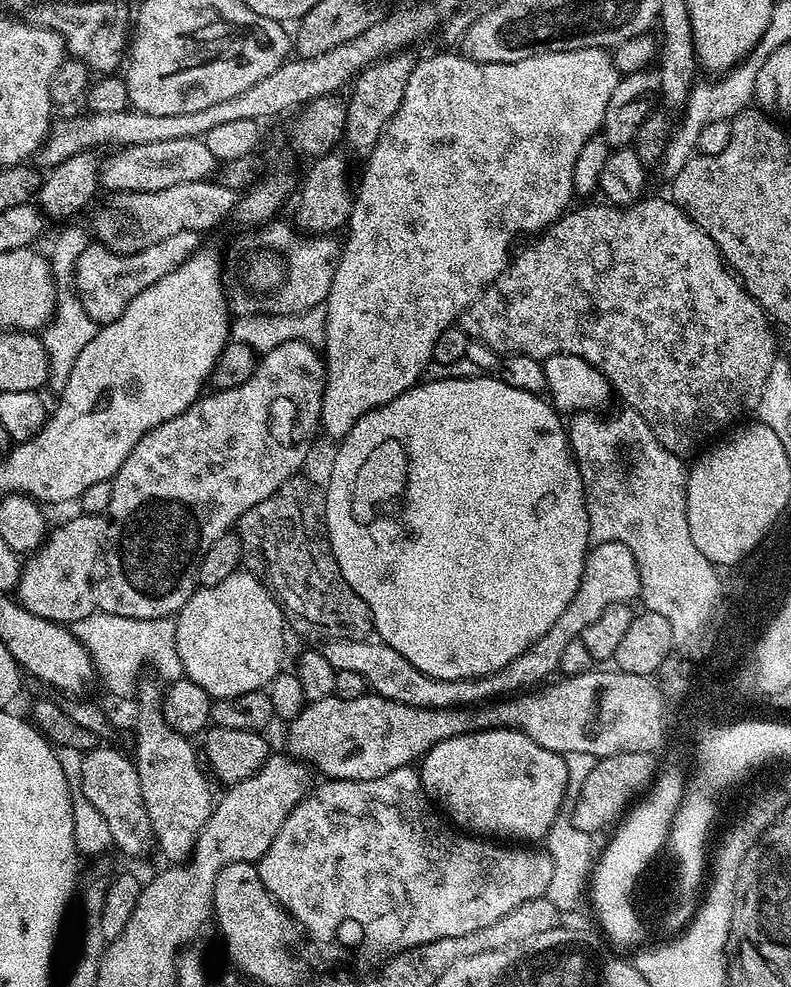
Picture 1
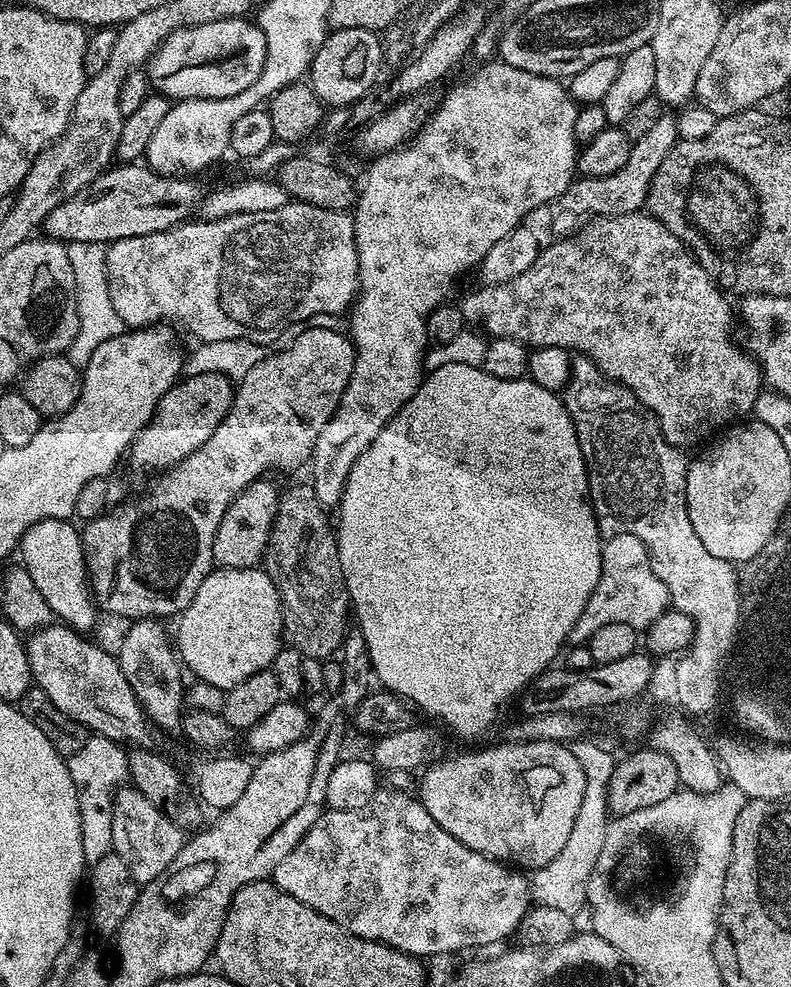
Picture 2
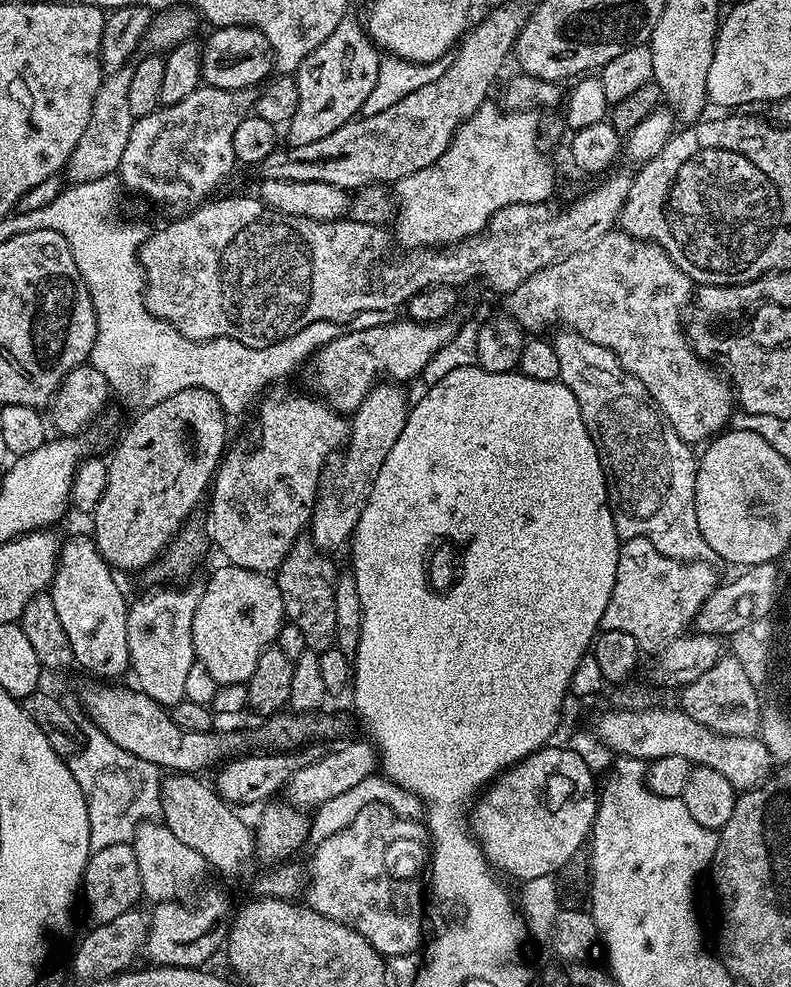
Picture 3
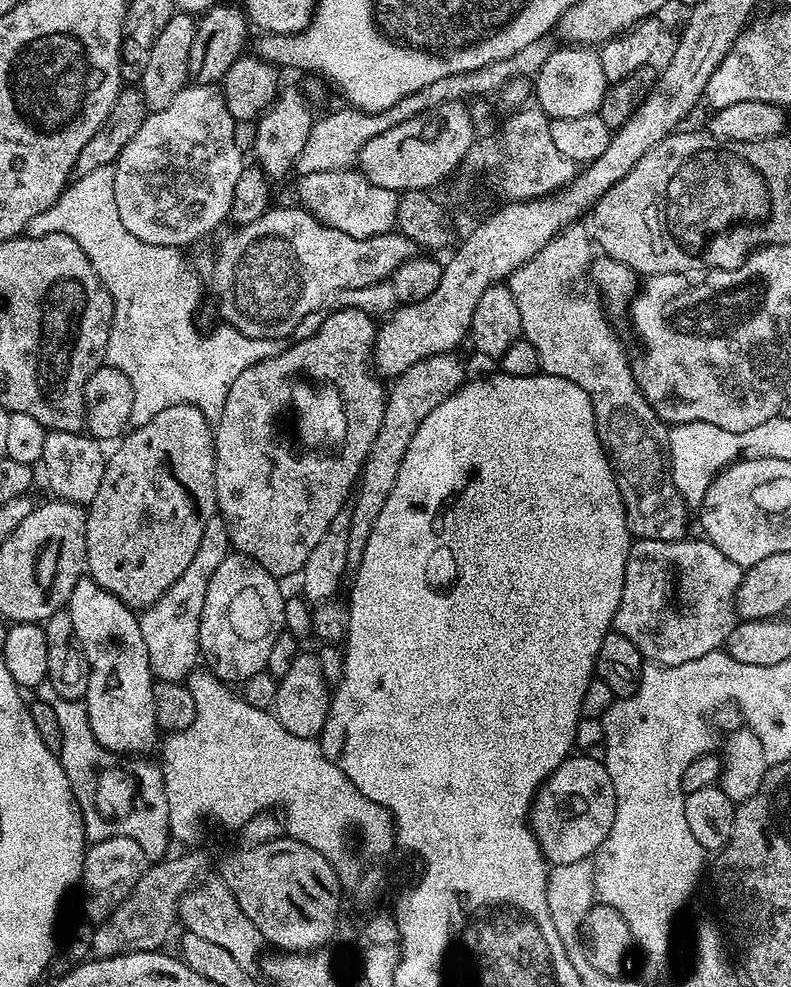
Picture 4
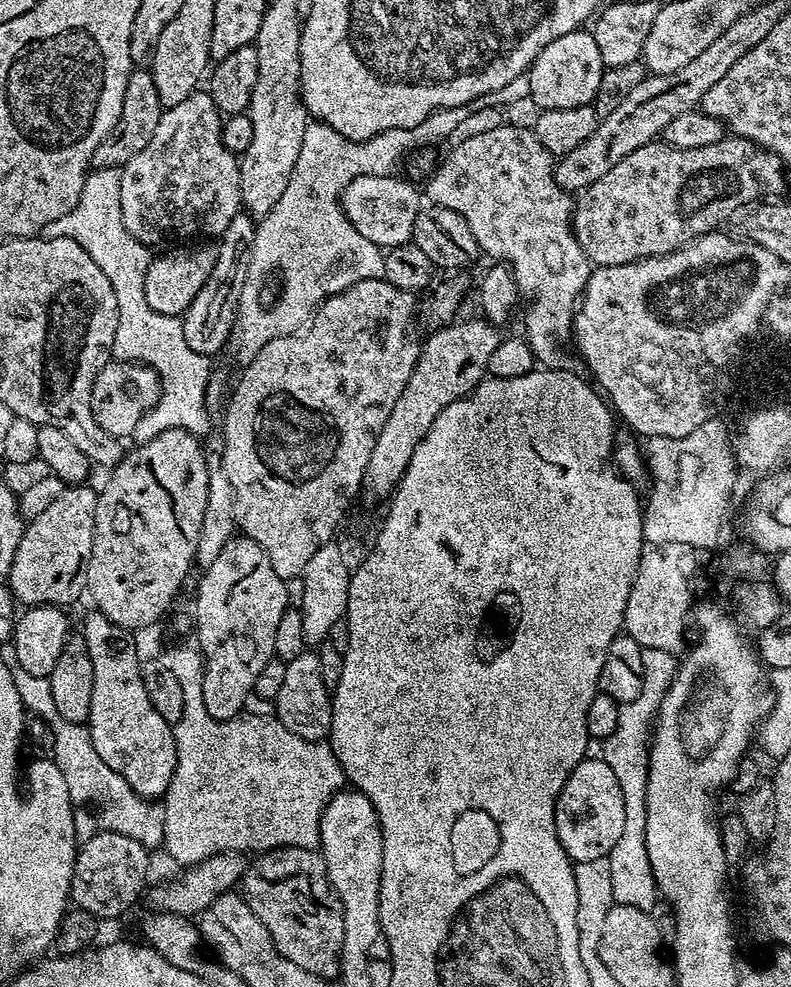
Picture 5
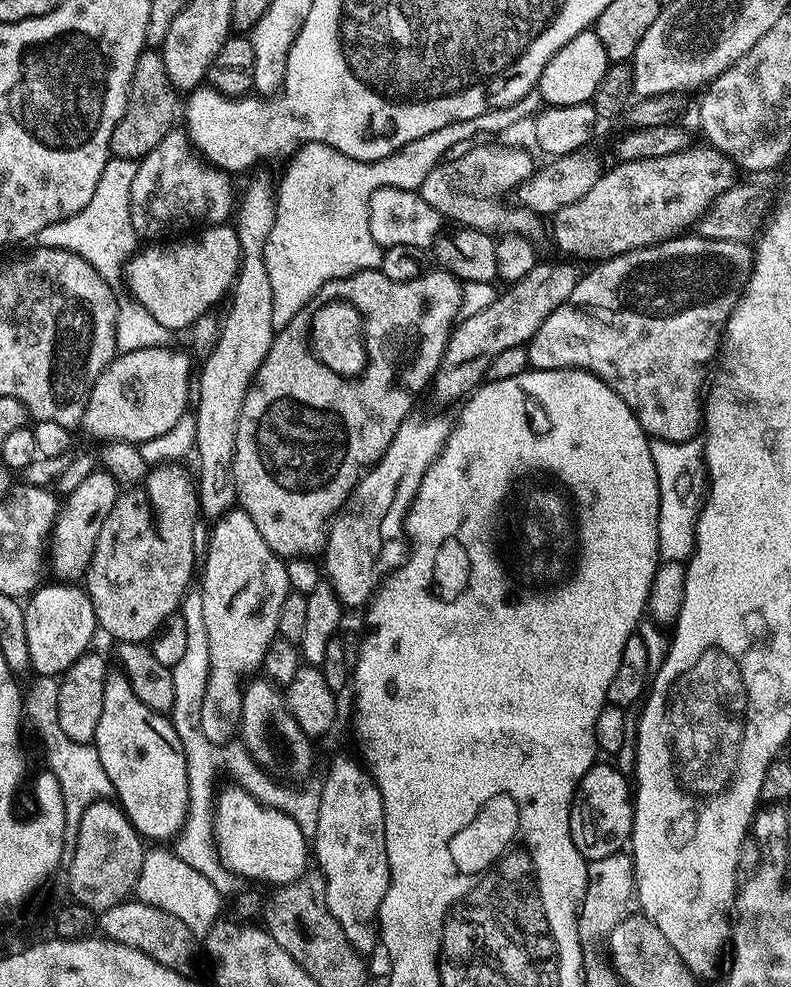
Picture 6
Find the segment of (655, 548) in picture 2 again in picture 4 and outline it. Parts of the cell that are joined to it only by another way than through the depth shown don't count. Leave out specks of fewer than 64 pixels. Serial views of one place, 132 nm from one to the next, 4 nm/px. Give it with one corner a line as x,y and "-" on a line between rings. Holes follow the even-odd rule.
580,222
569,225
561,235
555,236
547,243
530,262
514,270
508,277
508,289
510,294
514,294
514,302
518,302
518,314
522,314
522,336
530,342
530,346
534,346
534,350
538,350
538,362
543,375
566,378
586,390
594,406
598,438
605,454
608,455
618,494
622,494
626,522
633,537
636,540
682,540
689,535
690,508
685,504
682,494
678,494
672,481
668,459
669,425
660,420
658,414
654,414
654,410
640,393
636,376
632,373
630,356
628,360
619,338
612,333
612,328
604,317
605,309
601,299
595,291
584,292
584,280
589,275
594,259
594,244
587,227
582,225

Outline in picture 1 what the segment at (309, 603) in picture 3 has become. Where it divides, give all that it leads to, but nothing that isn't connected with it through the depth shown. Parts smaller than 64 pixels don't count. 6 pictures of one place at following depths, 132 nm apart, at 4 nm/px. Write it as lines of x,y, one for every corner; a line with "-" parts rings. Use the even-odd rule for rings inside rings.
304,474
291,476
270,498
258,502
234,525
240,537
242,564
252,575
263,577
269,589
289,613
321,628
334,640
367,640
373,635
372,615
350,590
338,570
334,550
324,525
324,488
307,480

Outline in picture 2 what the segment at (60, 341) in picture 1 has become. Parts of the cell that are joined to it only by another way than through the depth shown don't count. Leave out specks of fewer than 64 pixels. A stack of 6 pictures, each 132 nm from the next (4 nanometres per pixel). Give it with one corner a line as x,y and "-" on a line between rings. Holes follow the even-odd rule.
74,242
68,244
70,267
74,270
74,286
76,287
76,301
78,302
78,334
66,353
68,361
77,366
88,363
88,359
106,342
115,336
121,336
126,330
118,310
114,310
114,302
110,302
108,289
108,267
106,258
108,253
105,245
94,242

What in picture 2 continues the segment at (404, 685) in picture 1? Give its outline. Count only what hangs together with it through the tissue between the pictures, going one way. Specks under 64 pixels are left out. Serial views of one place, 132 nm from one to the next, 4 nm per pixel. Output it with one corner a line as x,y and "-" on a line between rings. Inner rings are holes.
634,534
607,537
602,544
602,574
598,586
594,586
590,602
586,602
586,608
578,614
578,620
568,635
568,644
587,645
589,638
601,626
610,626
610,622
626,622
626,626
647,630
669,608
668,591
662,586
658,574
654,574
652,557
642,538
634,538

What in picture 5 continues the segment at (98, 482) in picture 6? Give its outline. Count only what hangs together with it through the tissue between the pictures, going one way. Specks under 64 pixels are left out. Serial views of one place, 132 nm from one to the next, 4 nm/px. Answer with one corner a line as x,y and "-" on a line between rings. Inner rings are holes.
87,483
65,487
61,496
47,510
42,510
38,518
25,523
22,542
18,542
14,562
6,577
9,592
21,605
69,606
68,604
74,603
85,591
86,566
90,562
90,550
94,546
94,510
98,495
95,487
93,489
88,487

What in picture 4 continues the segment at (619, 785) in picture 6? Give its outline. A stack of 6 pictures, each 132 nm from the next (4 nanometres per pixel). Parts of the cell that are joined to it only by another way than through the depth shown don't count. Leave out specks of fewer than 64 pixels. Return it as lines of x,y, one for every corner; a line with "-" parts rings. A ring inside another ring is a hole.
569,755
545,778
532,800
532,832
549,865
582,862
595,856
614,822
614,786
603,759
576,755

